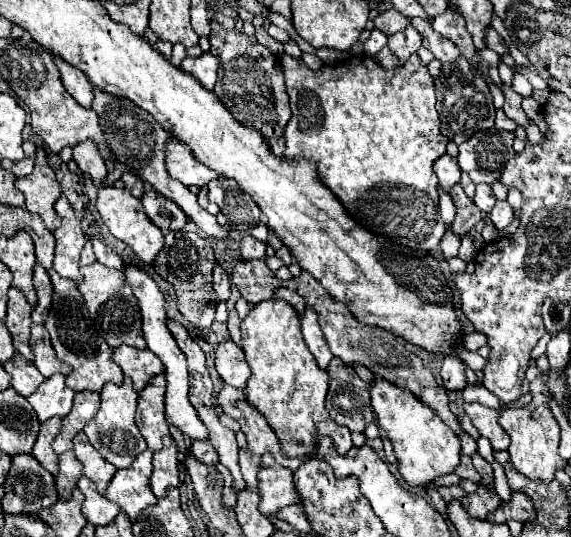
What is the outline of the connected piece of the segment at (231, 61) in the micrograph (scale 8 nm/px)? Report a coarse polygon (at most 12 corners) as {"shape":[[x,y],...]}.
{"shape":[[210,25],[214,95],[266,143],[290,105],[280,57]]}

